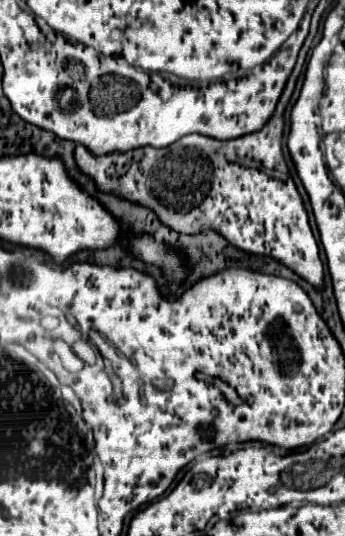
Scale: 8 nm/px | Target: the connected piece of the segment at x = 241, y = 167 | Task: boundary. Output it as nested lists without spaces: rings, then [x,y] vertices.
[[[310,24],[309,34],[299,51],[276,111],[262,129],[230,141],[216,141],[212,137],[192,133],[162,149],[148,145],[122,153],[110,151],[98,157],[88,147],[78,145],[74,151],[76,163],[84,173],[94,177],[98,189],[114,191],[120,197],[154,209],[164,225],[182,233],[216,229],[234,247],[248,253],[272,255],[320,289],[324,271],[318,257],[318,245],[282,155],[284,109],[306,63],[318,26]]]

